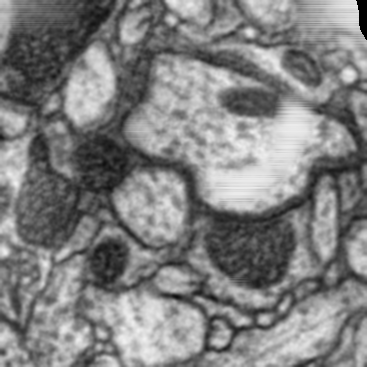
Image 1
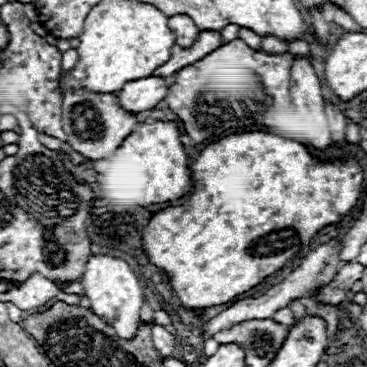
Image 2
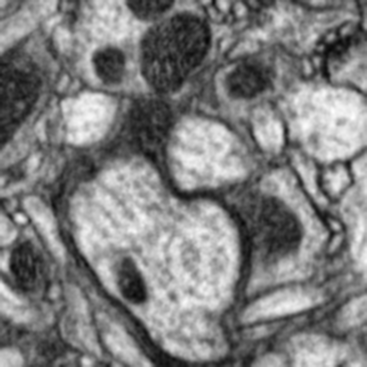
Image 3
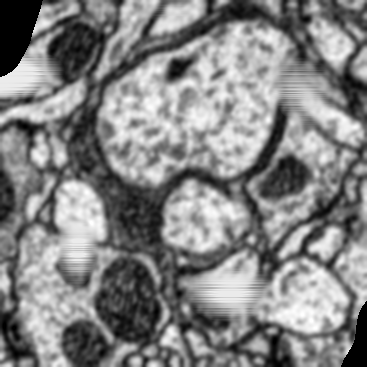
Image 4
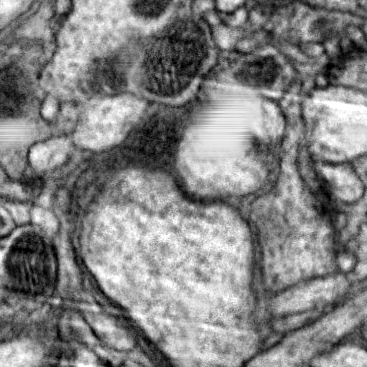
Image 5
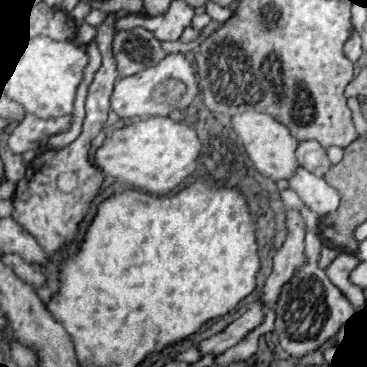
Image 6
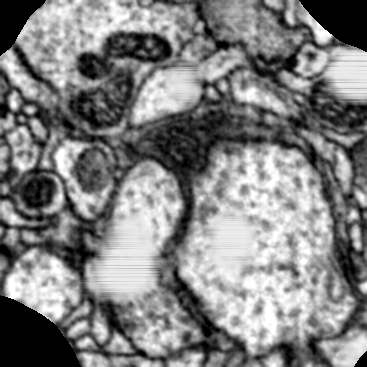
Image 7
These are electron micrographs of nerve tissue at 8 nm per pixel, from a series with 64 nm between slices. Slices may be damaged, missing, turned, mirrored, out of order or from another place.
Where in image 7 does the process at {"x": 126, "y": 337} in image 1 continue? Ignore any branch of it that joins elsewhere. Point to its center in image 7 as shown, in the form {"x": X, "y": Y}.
{"x": 40, "y": 288}

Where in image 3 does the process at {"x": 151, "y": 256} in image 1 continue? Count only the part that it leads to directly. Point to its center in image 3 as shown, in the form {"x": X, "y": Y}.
{"x": 258, "y": 80}

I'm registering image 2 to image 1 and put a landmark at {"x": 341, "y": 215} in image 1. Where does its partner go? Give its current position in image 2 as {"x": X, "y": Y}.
{"x": 328, "y": 117}

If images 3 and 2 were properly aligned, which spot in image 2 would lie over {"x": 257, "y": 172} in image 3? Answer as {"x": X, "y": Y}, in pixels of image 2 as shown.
{"x": 173, "y": 109}

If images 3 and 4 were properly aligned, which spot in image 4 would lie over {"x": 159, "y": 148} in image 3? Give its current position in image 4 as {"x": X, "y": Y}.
{"x": 149, "y": 208}

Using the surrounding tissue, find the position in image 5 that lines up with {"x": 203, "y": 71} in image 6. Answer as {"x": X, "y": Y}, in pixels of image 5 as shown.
{"x": 198, "y": 70}

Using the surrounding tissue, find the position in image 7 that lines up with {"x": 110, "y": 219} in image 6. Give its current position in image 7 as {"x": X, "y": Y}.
{"x": 197, "y": 264}

